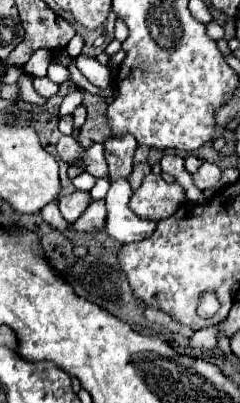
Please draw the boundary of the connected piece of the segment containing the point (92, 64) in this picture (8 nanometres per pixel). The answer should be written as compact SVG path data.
M77 56L77 68L81 74L99 90L107 90L111 86L111 72L107 66L99 64L95 58L85 58Z

